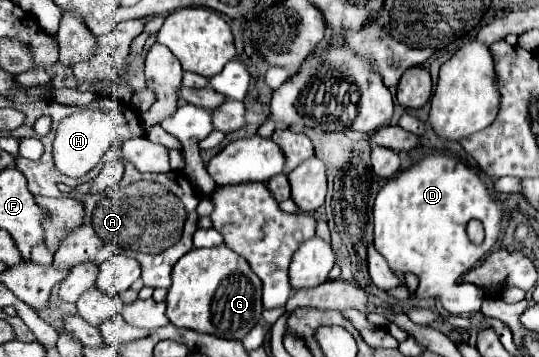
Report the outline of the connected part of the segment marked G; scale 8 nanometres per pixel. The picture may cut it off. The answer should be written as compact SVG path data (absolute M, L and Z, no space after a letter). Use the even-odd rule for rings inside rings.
M225 244L217 248L193 248L173 268L173 284L165 300L167 318L171 320L171 324L179 328L189 328L205 334L221 334L225 338L241 340L253 326L261 322L261 312L263 312L261 290L263 290L263 282L259 282L259 276L251 270L251 266L247 266L247 260L231 252Z

